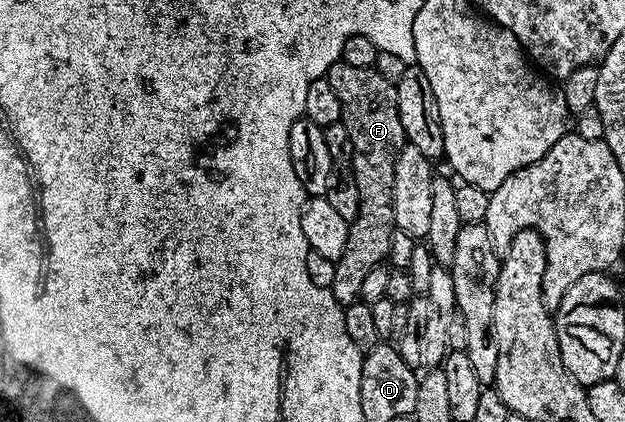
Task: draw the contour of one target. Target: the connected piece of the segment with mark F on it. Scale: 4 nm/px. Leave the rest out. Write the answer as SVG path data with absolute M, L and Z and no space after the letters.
M342 59L331 65L325 79L337 91L337 99L341 103L341 120L343 126L349 131L349 139L353 143L349 168L355 176L359 206L357 215L349 223L349 239L345 243L345 251L341 251L341 259L335 262L335 274L330 291L340 307L348 307L359 297L367 276L378 267L382 261L389 258L389 247L395 234L395 212L393 211L393 179L395 178L395 161L399 157L399 150L405 144L401 115L397 111L397 91L395 81L387 78L385 74L378 73L378 68L353 67Z

